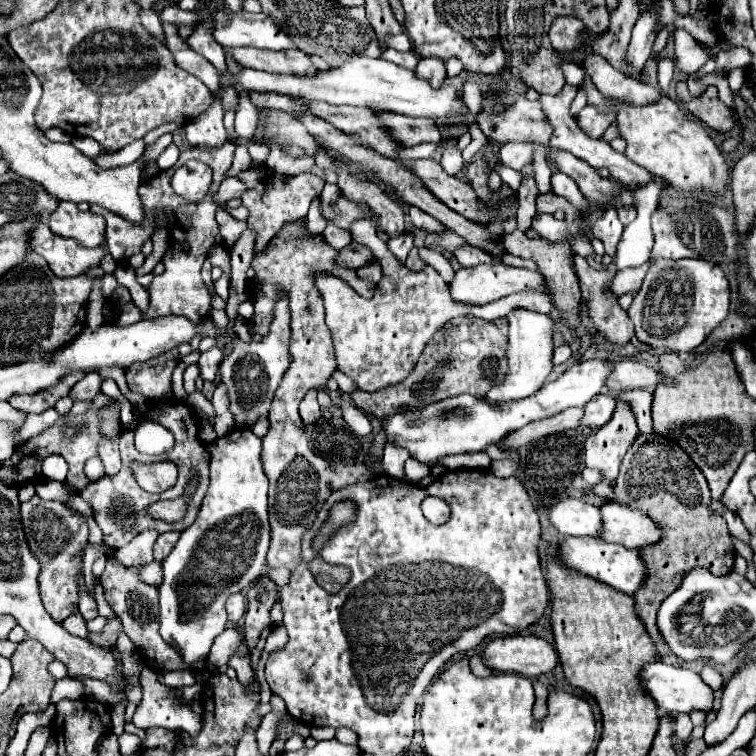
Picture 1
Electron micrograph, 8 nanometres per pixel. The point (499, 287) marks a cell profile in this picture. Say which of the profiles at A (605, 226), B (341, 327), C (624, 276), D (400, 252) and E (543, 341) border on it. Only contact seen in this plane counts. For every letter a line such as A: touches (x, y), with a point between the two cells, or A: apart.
A: apart
B: touches (490, 301)
C: apart
D: apart
E: apart

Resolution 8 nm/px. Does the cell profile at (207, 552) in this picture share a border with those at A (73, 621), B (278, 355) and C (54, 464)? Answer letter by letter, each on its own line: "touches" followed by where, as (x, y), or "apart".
A: apart
B: touches (242, 428)
C: apart

